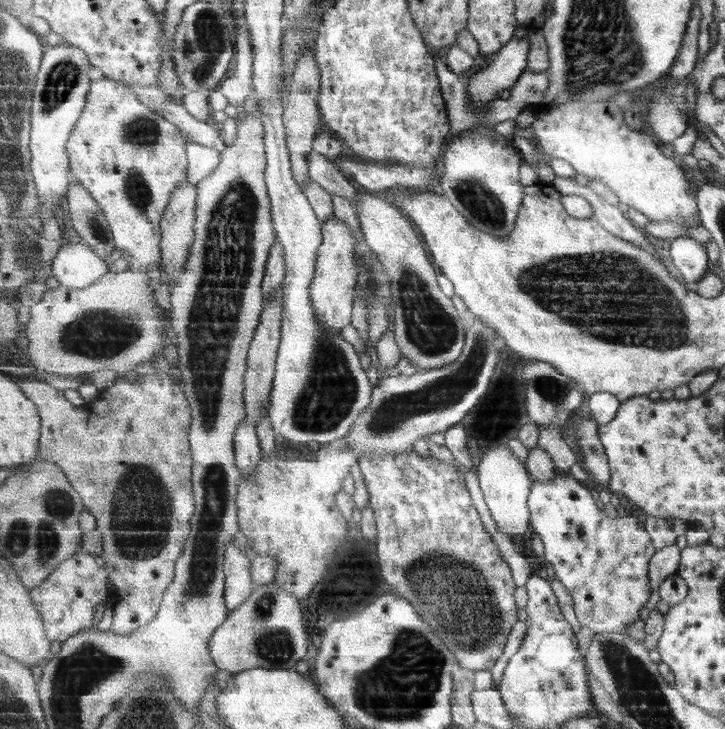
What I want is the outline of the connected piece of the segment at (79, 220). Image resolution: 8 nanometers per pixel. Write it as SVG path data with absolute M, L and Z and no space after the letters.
M75 178L66 194L67 209L74 230L82 242L87 243L111 265L111 254L115 252L113 232L109 228L107 215L96 198Z

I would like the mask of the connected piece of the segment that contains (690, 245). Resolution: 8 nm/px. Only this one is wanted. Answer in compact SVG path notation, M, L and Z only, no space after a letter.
M677 237L671 241L668 256L674 261L674 266L680 278L693 289L696 282L707 272L706 248L689 237Z

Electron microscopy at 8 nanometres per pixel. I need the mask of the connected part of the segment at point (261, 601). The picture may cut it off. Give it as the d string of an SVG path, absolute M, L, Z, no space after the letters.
M269 583L256 585L252 595L239 608L230 611L225 622L213 633L209 649L218 669L234 675L249 669L294 669L297 662L307 656L309 644L305 642L307 632L299 599L280 584Z

